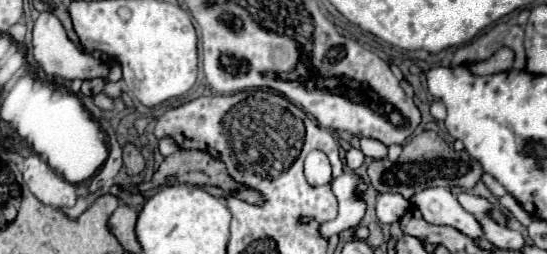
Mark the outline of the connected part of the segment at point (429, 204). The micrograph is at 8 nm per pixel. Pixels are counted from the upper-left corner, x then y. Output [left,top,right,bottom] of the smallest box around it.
[411,188,481,238]

